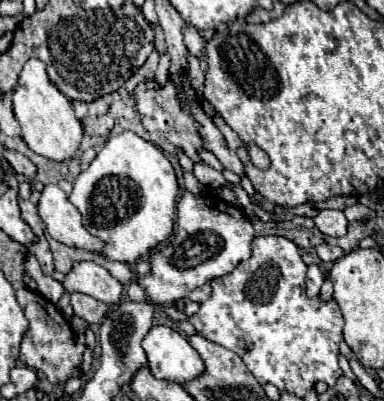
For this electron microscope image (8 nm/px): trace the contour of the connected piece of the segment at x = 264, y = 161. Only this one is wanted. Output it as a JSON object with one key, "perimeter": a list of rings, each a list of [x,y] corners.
{"perimeter":[[[249,144],[246,146],[251,161],[260,169],[267,169],[270,166],[268,155],[258,146]]]}

